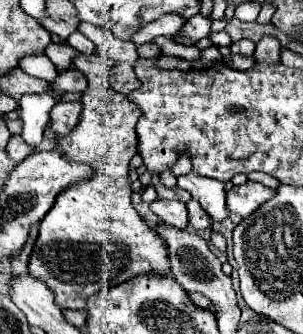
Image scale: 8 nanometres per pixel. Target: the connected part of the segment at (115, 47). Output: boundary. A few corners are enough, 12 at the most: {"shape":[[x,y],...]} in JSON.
{"shape":[[83,22],[79,32],[97,52],[115,62],[135,62],[133,42],[115,38],[105,28]]}

